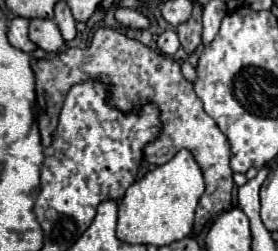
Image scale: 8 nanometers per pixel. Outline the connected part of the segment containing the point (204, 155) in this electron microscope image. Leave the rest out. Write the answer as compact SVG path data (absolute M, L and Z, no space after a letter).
M99 27L93 35L89 49L67 49L59 55L39 59L33 65L35 83L37 83L37 121L41 131L43 147L49 147L57 117L61 113L63 101L71 85L83 83L87 79L99 79L109 87L107 103L109 107L121 113L137 113L141 107L151 101L159 109L161 133L153 143L143 147L143 157L153 165L167 163L175 151L189 149L199 163L205 177L205 193L199 199L195 211L195 231L199 233L207 221L211 221L217 213L231 209L231 189L233 189L233 171L229 167L229 141L217 127L217 123L205 113L201 99L193 91L193 83L189 83L181 73L181 63L171 57L161 55L159 51L131 39L115 29Z

